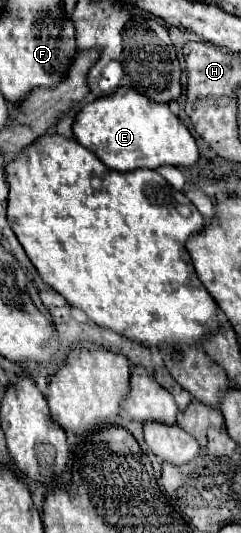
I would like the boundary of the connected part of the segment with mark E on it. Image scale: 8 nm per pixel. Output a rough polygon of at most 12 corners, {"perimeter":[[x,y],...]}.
{"perimeter":[[120,87],[84,105],[74,139],[128,173],[192,167],[168,105]]}

